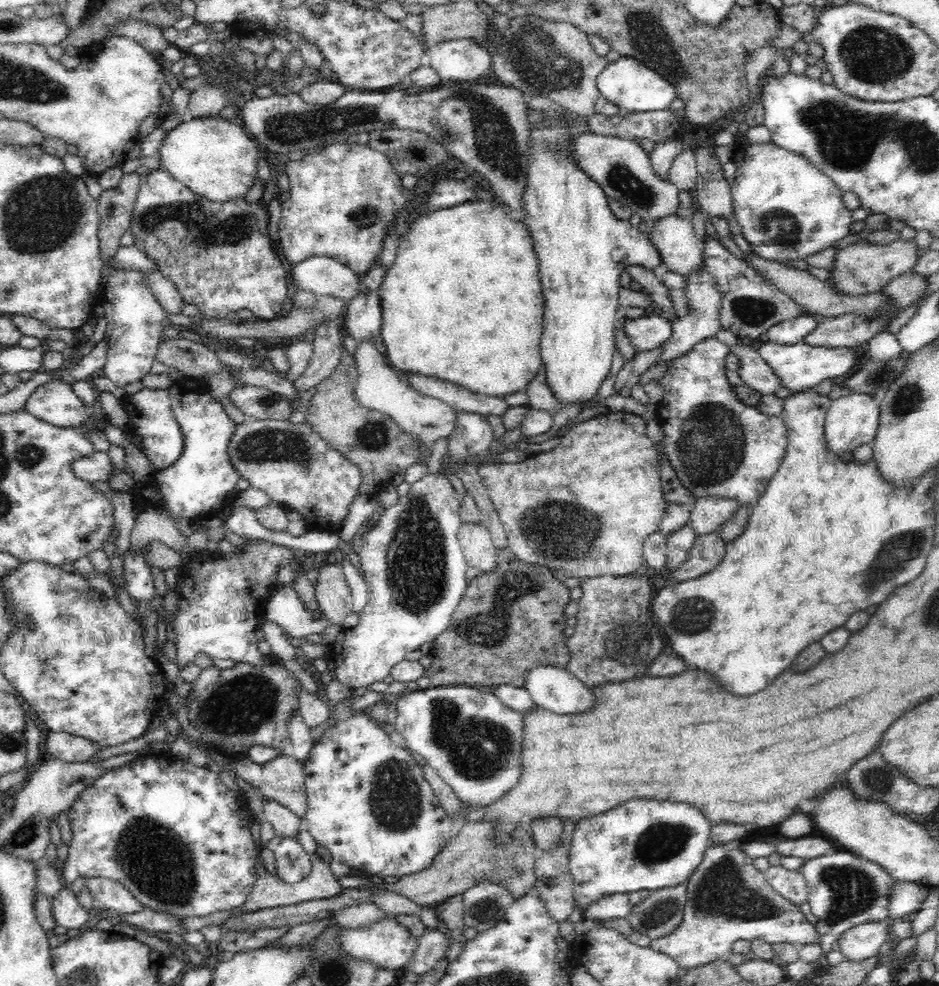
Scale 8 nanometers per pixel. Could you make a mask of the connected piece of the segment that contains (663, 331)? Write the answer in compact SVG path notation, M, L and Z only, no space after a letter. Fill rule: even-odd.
M655 313L623 321L624 334L636 352L658 348L672 336L672 322Z

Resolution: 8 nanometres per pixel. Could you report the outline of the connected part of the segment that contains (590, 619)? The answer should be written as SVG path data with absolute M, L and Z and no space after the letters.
M595 576L582 579L582 597L575 615L578 623L567 640L570 660L566 669L592 689L622 680L645 676L658 654L662 654L665 634L659 622L650 618L652 588L646 576Z

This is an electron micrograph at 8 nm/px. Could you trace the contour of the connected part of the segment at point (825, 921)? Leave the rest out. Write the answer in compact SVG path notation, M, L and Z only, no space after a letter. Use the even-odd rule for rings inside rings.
M842 848L807 860L800 871L808 886L810 911L818 918L815 924L824 935L824 940L819 940L824 952L830 952L840 934L853 925L864 921L889 920L890 890L898 880L879 864Z

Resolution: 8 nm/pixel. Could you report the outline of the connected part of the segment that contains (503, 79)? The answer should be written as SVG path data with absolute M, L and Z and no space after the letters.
M528 13L517 14L509 23L510 27L501 32L491 65L498 83L516 88L525 96L550 98L568 112L592 118L596 99L600 98L597 80L609 62L594 51L588 34L567 21L549 21Z

